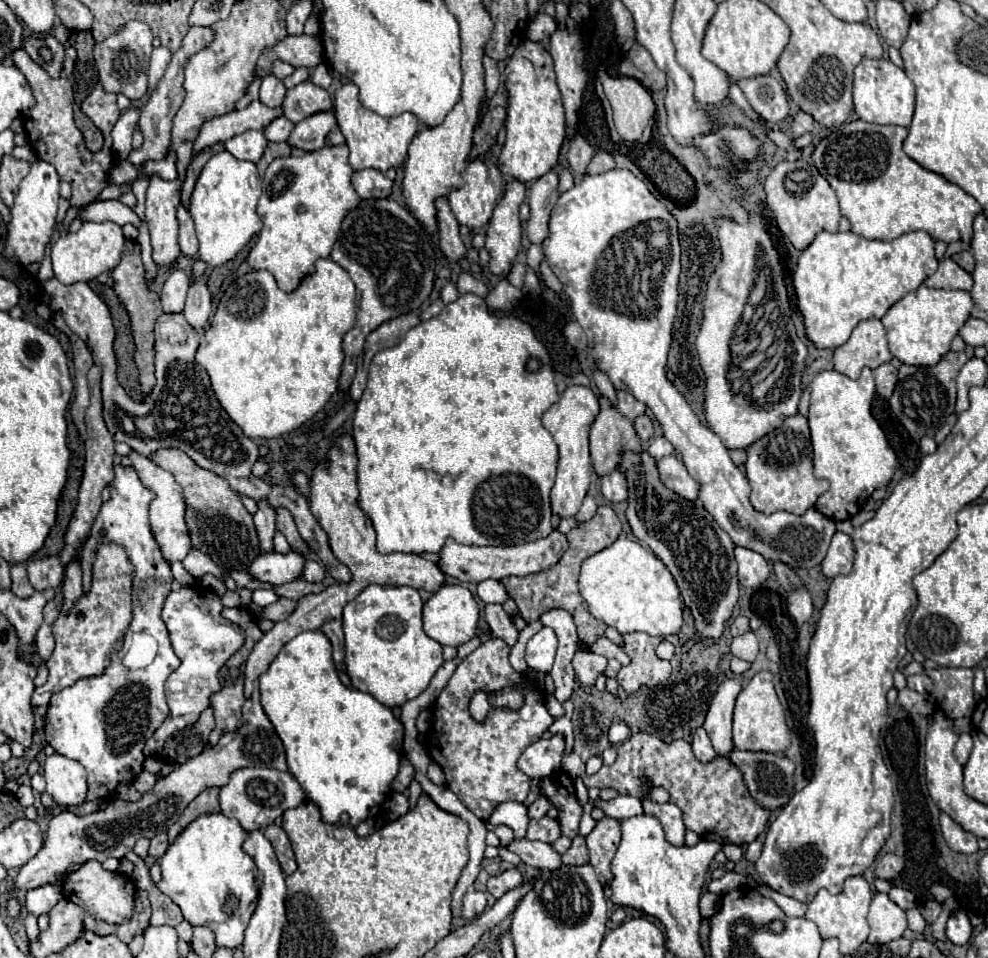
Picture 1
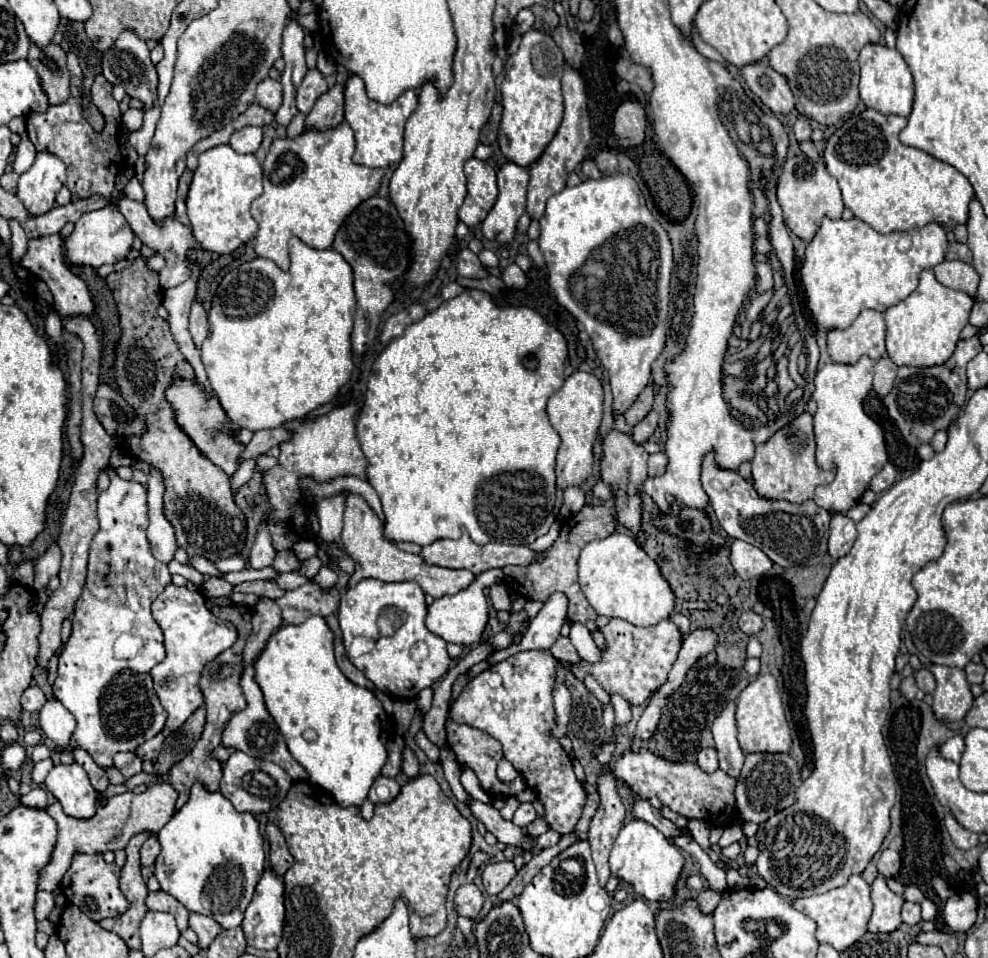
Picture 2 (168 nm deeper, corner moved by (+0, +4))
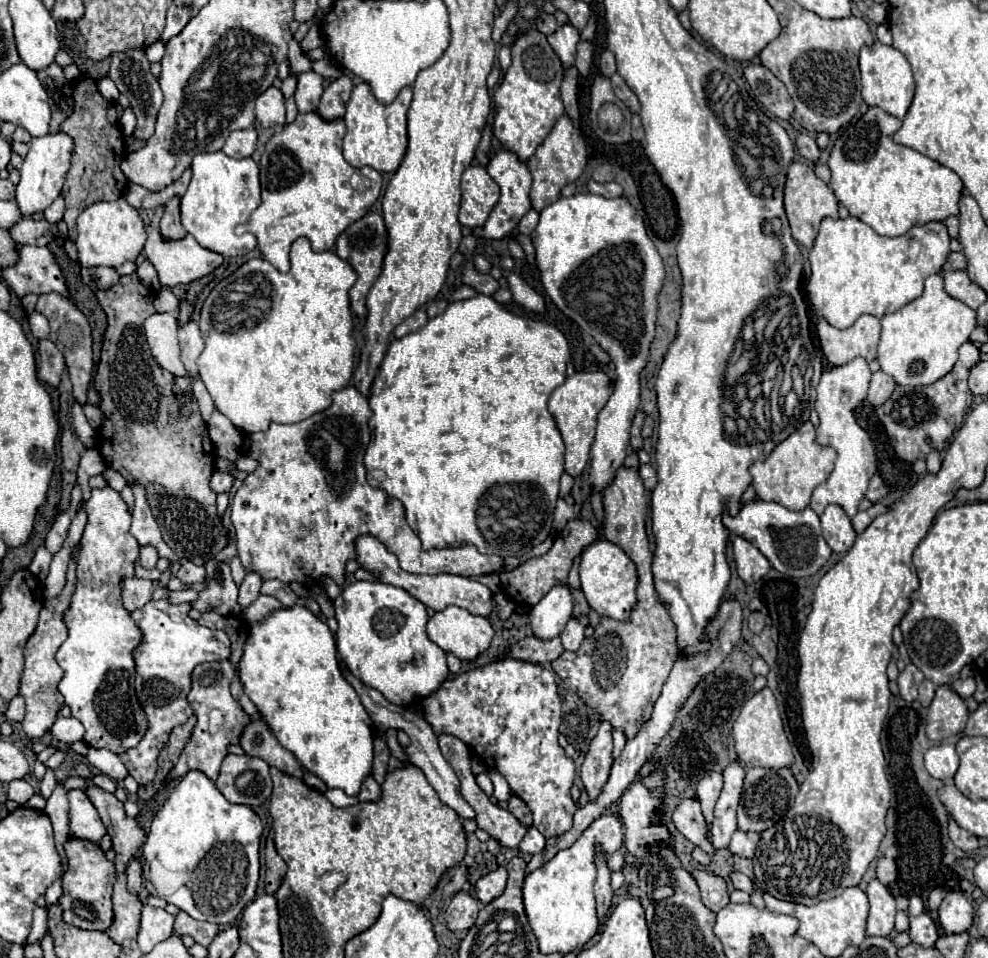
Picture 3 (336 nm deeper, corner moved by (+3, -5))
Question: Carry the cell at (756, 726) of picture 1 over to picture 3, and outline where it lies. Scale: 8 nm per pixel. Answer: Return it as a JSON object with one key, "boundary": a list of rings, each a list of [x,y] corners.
{"boundary":[[[769,688],[759,690],[743,704],[743,710],[739,712],[739,718],[735,720],[735,726],[733,726],[733,740],[735,740],[737,758],[745,766],[785,768],[785,766],[791,766],[791,762],[793,762],[791,744],[785,736],[779,708],[777,708],[775,696]]]}

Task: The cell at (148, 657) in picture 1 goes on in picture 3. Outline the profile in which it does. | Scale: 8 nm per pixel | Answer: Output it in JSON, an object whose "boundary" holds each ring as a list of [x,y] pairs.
{"boundary":[[[105,486],[101,490],[91,492],[91,500],[87,502],[87,526],[81,538],[79,566],[77,566],[77,588],[71,598],[71,606],[65,614],[65,624],[69,630],[67,640],[61,644],[57,652],[57,662],[63,668],[63,678],[59,682],[59,692],[65,698],[65,704],[71,708],[71,716],[77,718],[85,726],[83,742],[89,748],[105,748],[115,754],[123,754],[123,750],[135,748],[143,734],[147,732],[147,714],[139,706],[135,694],[135,658],[133,652],[143,640],[143,632],[135,626],[131,612],[123,606],[121,584],[127,578],[135,576],[135,562],[139,560],[139,542],[131,536],[131,512],[127,502],[119,492]]]}

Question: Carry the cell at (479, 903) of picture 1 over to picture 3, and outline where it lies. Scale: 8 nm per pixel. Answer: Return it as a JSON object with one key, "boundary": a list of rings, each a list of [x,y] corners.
{"boundary":[[[457,892],[447,908],[447,926],[453,932],[469,930],[479,914],[479,902],[467,894],[467,892]]]}

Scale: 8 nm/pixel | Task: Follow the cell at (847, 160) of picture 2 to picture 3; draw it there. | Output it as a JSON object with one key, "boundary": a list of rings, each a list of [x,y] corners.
{"boundary":[[[869,108],[849,128],[849,134],[839,136],[829,158],[829,168],[831,168],[829,186],[835,192],[835,198],[849,210],[851,216],[871,226],[879,236],[889,236],[889,238],[903,236],[913,226],[921,226],[927,222],[943,222],[949,216],[959,216],[959,198],[963,194],[963,182],[953,170],[907,146],[897,146],[893,142],[893,134],[899,128],[901,120],[889,116],[881,108]]]}

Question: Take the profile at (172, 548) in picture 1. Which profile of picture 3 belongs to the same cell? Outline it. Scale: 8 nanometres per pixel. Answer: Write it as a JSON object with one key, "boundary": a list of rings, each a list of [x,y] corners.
{"boundary":[[[143,546],[141,548],[141,566],[143,568],[155,568],[157,566],[157,560],[159,560],[159,554],[157,554],[157,548],[155,546]]]}

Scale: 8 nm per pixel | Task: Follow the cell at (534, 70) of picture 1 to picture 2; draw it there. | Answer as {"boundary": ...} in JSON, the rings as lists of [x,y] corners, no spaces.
{"boundary":[[[530,29],[522,35],[522,43],[514,55],[506,61],[502,93],[502,121],[498,141],[504,157],[522,167],[532,165],[552,141],[562,121],[564,103],[560,91],[560,79],[564,73],[564,57],[554,39],[542,31]]]}

